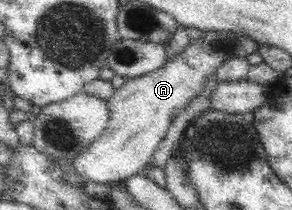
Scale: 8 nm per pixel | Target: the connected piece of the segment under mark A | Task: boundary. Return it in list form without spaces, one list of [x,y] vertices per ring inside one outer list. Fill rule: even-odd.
[[[209,30],[202,37],[191,40],[187,47],[170,57],[159,69],[132,78],[107,100],[110,121],[103,134],[74,161],[76,177],[97,184],[112,184],[126,181],[129,176],[140,173],[148,166],[149,159],[159,147],[171,128],[172,121],[181,110],[191,105],[206,86],[216,82],[216,73],[221,63],[231,57],[246,58],[264,46],[247,34],[223,30]]]

